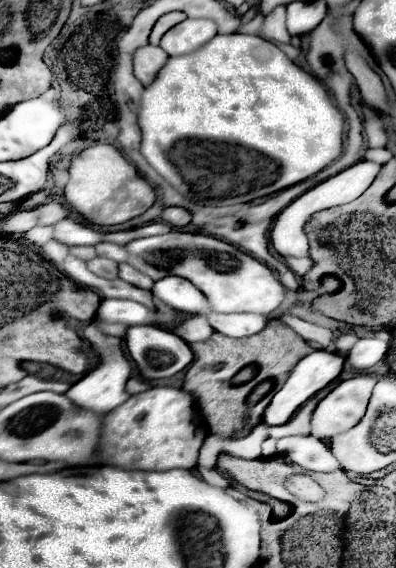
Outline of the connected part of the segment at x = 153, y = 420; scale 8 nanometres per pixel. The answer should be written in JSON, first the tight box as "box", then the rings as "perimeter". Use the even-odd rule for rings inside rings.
{"box":[97,387,209,469],"perimeter":[[[153,387],[107,413],[97,461],[123,469],[193,469],[207,433],[209,427],[199,421],[191,393],[173,387]]]}

